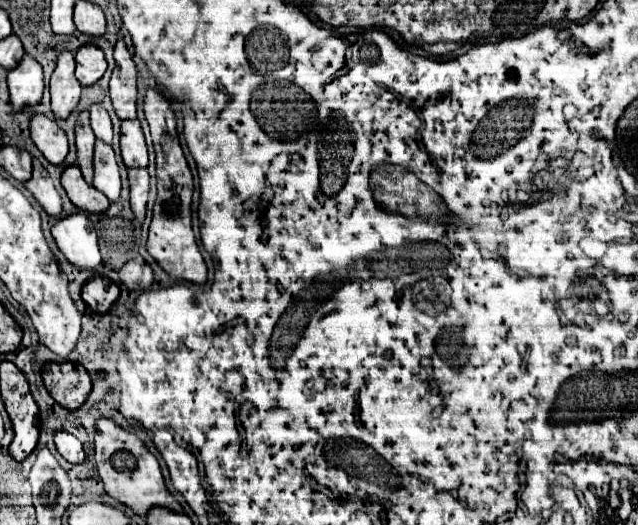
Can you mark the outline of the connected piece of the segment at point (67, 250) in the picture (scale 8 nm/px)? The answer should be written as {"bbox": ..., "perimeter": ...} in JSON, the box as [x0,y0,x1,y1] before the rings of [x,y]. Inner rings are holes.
{"bbox":[52,213,102,271],"perimeter":[[[74,213],[52,227],[52,237],[64,257],[80,271],[98,269],[102,263],[94,223],[86,213]]]}

